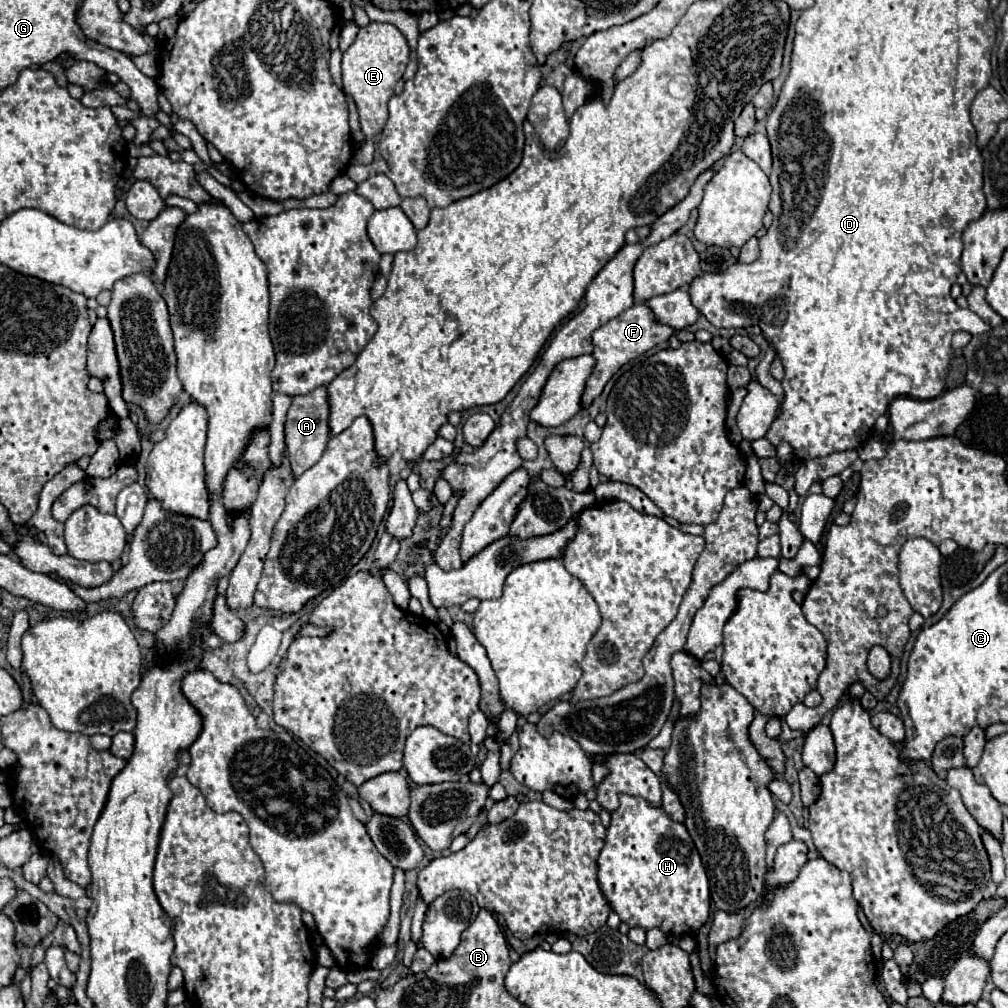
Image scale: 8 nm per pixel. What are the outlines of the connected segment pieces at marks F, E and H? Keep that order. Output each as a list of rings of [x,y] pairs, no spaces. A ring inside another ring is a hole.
[[[634,304],[632,308],[624,310],[620,316],[616,316],[614,320],[606,322],[602,328],[598,328],[592,334],[592,344],[594,344],[594,352],[592,358],[596,360],[596,366],[586,382],[584,394],[582,394],[582,408],[590,408],[590,404],[600,396],[600,392],[604,390],[606,382],[614,376],[614,372],[618,372],[626,362],[630,362],[632,358],[648,352],[650,348],[654,348],[660,342],[666,342],[670,336],[674,334],[674,330],[670,326],[658,324],[654,320],[654,314],[650,312],[648,306],[644,304]]]
[[[370,22],[366,28],[360,28],[354,44],[342,56],[342,90],[346,96],[352,96],[362,132],[366,140],[378,136],[388,120],[386,104],[394,94],[396,82],[402,78],[406,64],[408,64],[408,44],[402,32],[392,24],[378,24]]]
[[[620,794],[620,808],[612,812],[612,822],[598,858],[598,882],[612,910],[628,926],[642,926],[644,930],[660,928],[668,936],[680,936],[698,932],[710,916],[708,876],[686,826],[672,822],[662,808],[652,808],[644,798]]]

